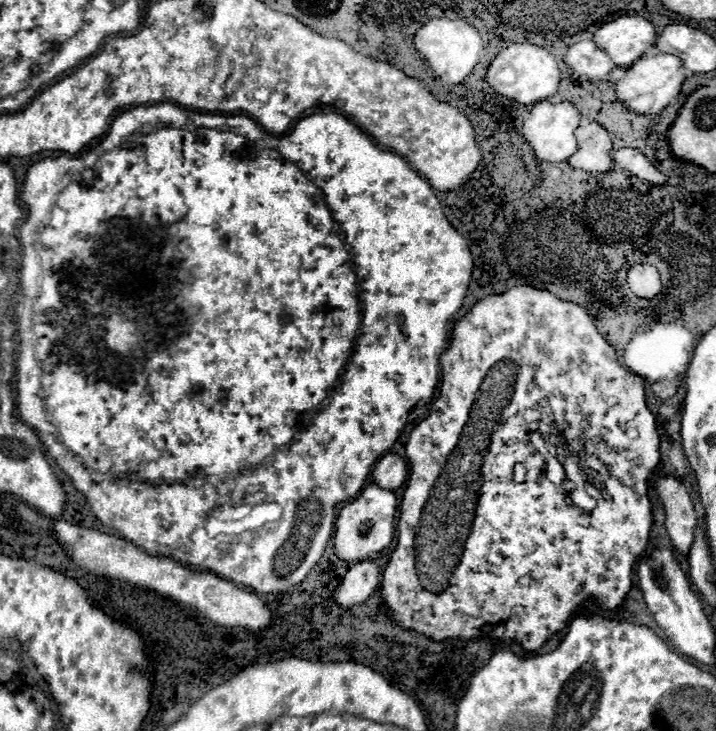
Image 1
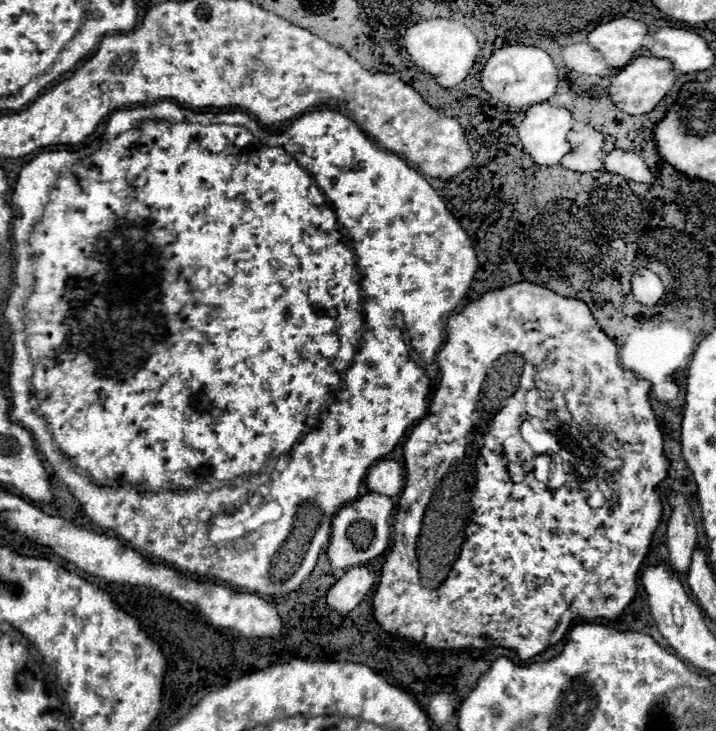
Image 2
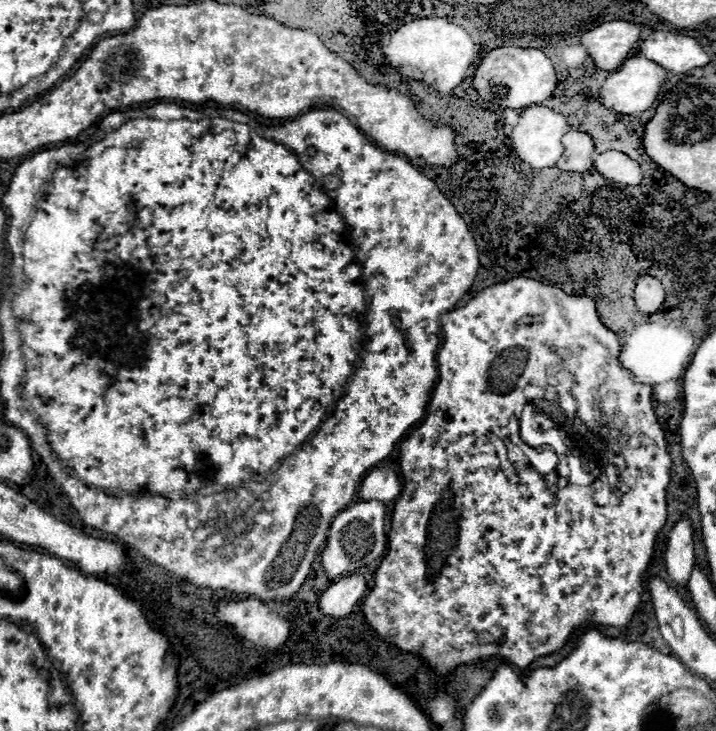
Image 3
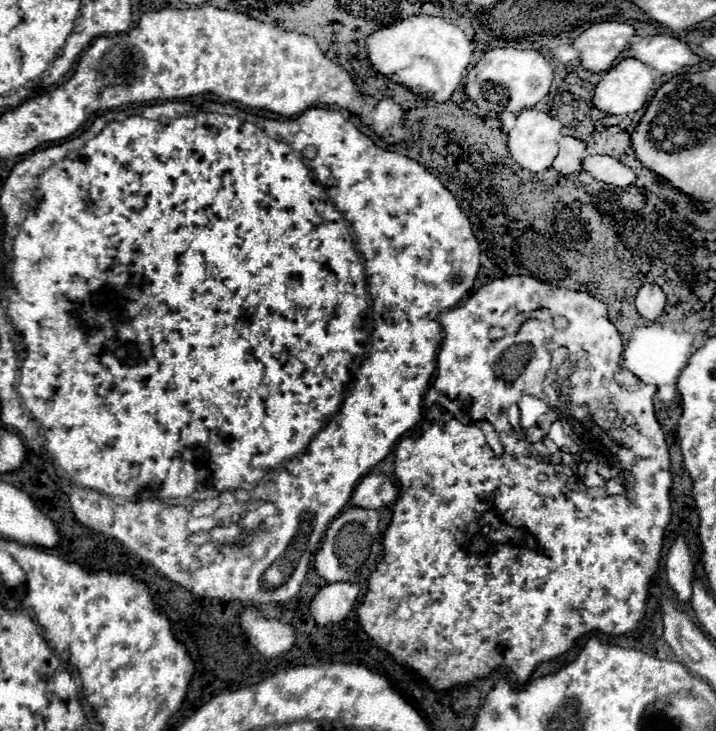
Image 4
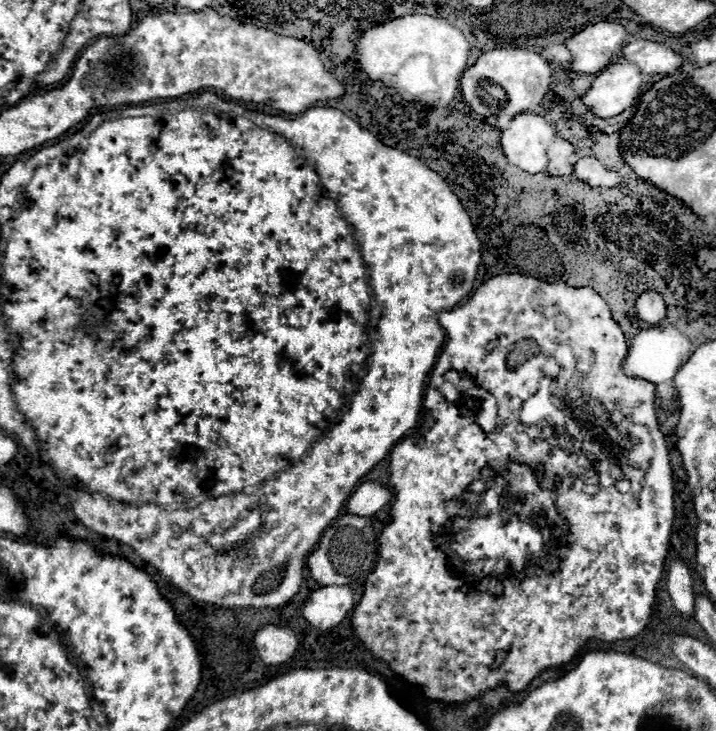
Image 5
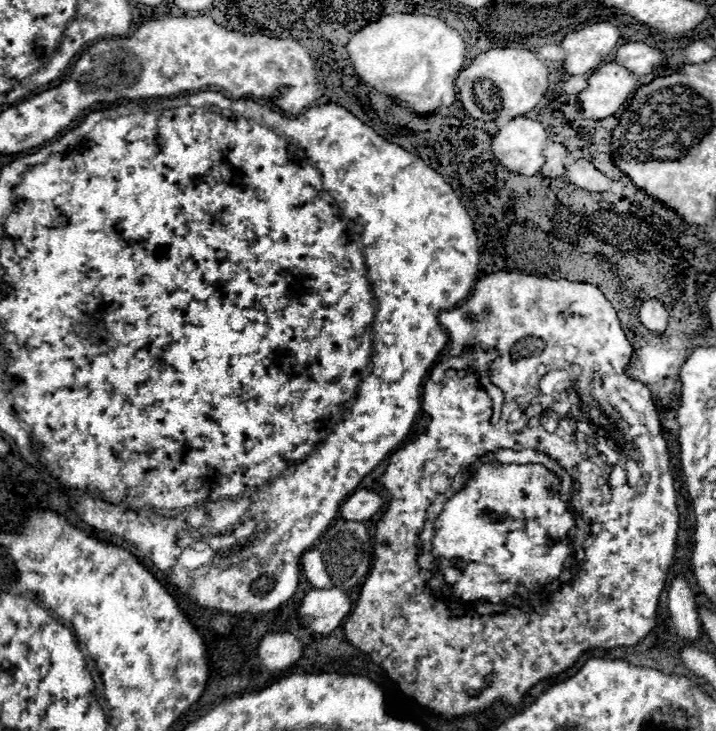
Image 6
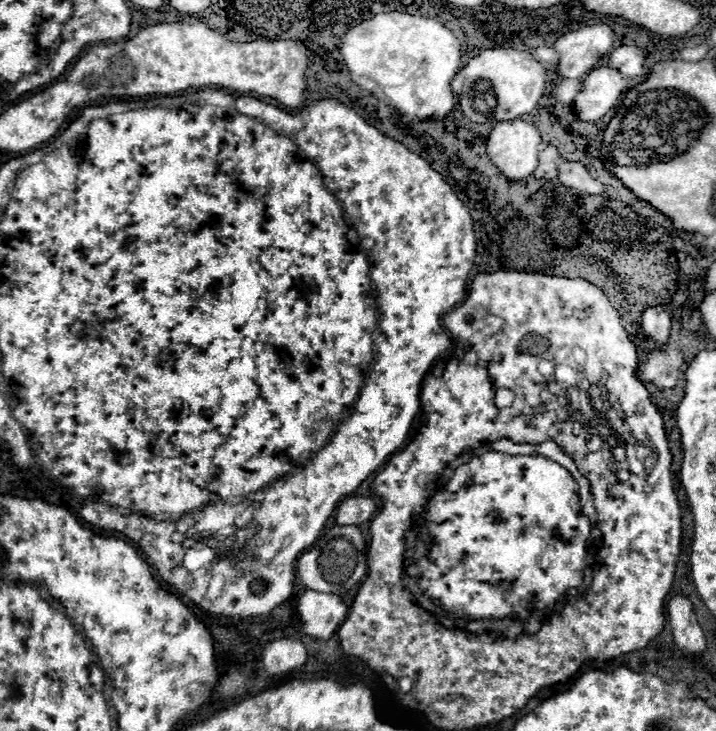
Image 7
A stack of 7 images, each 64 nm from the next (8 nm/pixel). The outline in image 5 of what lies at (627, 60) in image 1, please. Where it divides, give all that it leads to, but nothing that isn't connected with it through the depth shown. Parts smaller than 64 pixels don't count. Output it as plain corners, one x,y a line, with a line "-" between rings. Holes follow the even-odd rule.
598,22
566,40
572,54
570,68
578,74
596,74
610,64
610,58
626,44
626,28
614,22

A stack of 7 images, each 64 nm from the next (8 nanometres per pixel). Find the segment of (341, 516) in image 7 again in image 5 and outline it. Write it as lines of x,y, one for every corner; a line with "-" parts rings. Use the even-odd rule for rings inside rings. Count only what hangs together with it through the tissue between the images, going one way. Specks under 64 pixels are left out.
364,482
356,488
356,492
348,498
344,512
356,514
356,516
372,516
376,514
384,504
388,504
392,498
392,492
378,482

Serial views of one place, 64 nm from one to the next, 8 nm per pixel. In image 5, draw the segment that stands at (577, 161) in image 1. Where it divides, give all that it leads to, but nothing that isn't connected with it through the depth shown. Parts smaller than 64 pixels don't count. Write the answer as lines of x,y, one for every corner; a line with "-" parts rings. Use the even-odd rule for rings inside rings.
554,140
552,146
548,146
548,166
546,172
552,176
570,176
572,174
572,164
570,158
574,156
574,146
566,140

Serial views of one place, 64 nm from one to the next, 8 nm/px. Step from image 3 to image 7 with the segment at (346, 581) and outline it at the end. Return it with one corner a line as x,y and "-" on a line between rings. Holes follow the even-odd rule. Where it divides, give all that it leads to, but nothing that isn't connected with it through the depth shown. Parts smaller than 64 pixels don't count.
306,590
298,598
294,618
300,634
328,640
346,618
346,604
336,594

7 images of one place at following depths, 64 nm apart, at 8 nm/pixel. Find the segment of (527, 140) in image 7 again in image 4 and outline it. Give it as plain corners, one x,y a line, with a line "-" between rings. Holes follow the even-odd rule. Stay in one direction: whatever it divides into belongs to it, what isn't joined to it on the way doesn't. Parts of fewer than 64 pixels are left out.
524,110
518,118
516,118
516,124
514,128
508,132
506,136
506,142
508,142
508,152
512,156
512,160
518,164
518,166
524,166
526,170
530,172
542,172
546,168
552,166
552,160
556,156
556,140
560,136
560,122
550,118
546,112
540,112
540,110

